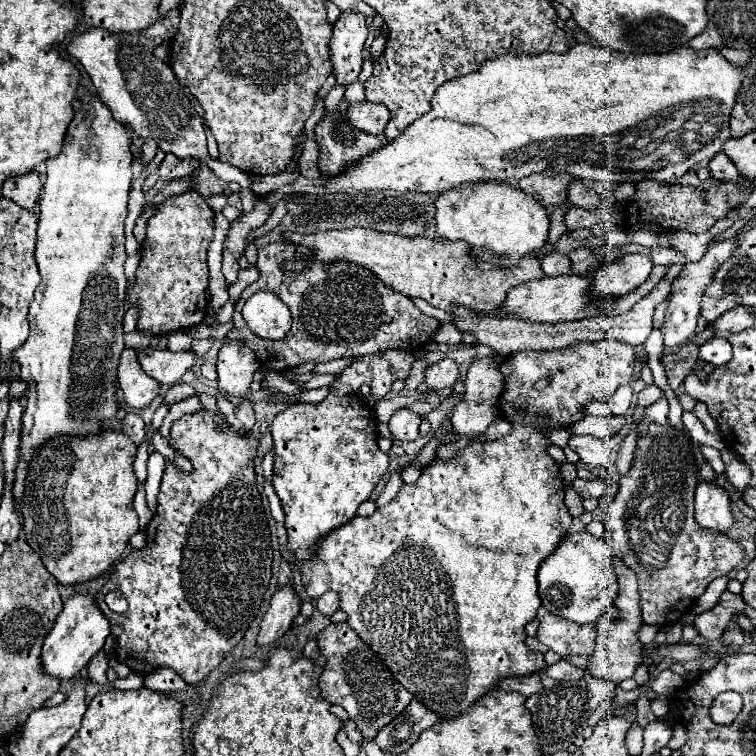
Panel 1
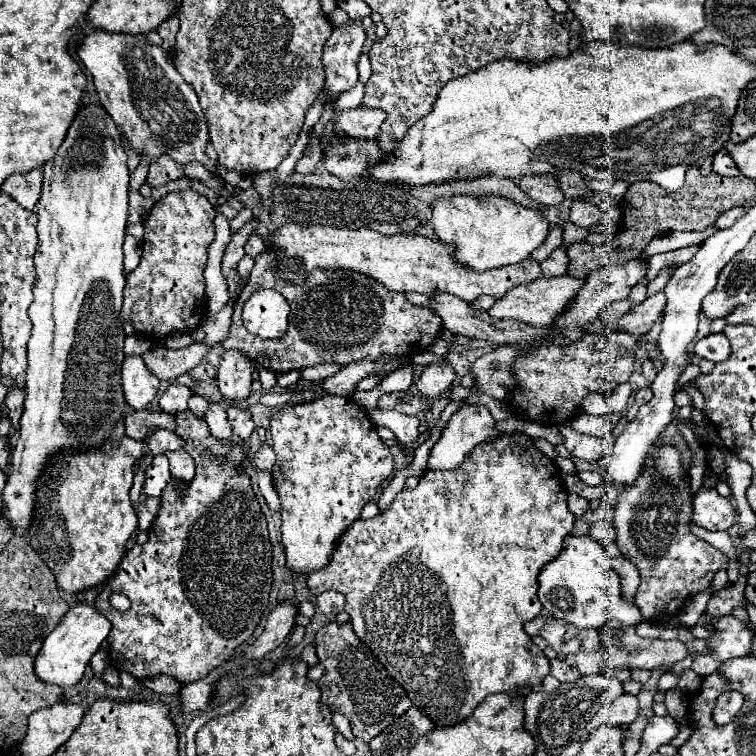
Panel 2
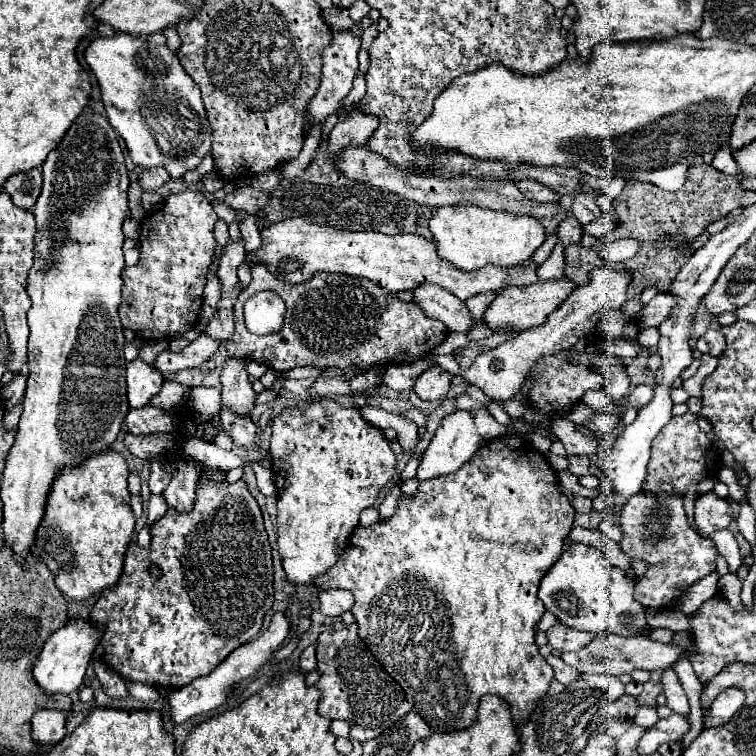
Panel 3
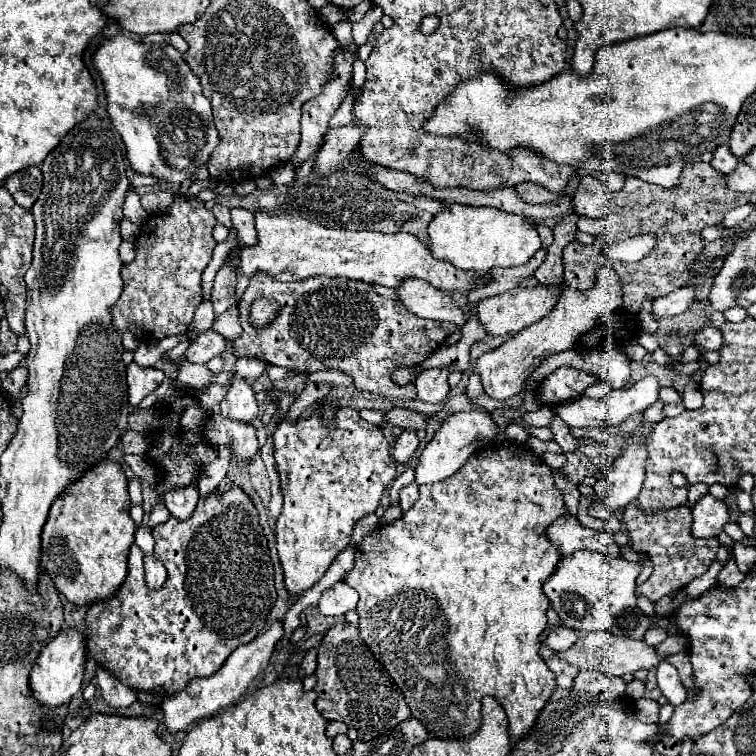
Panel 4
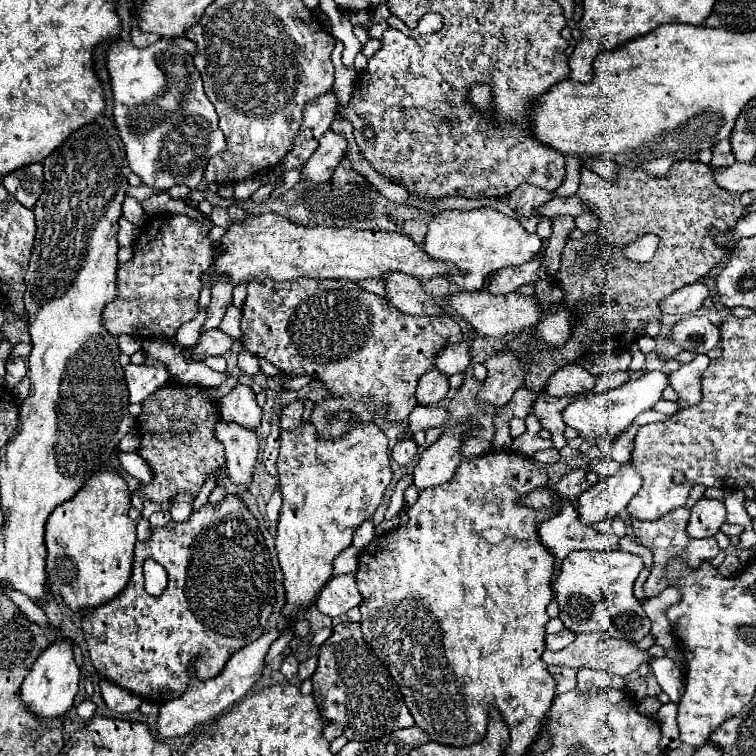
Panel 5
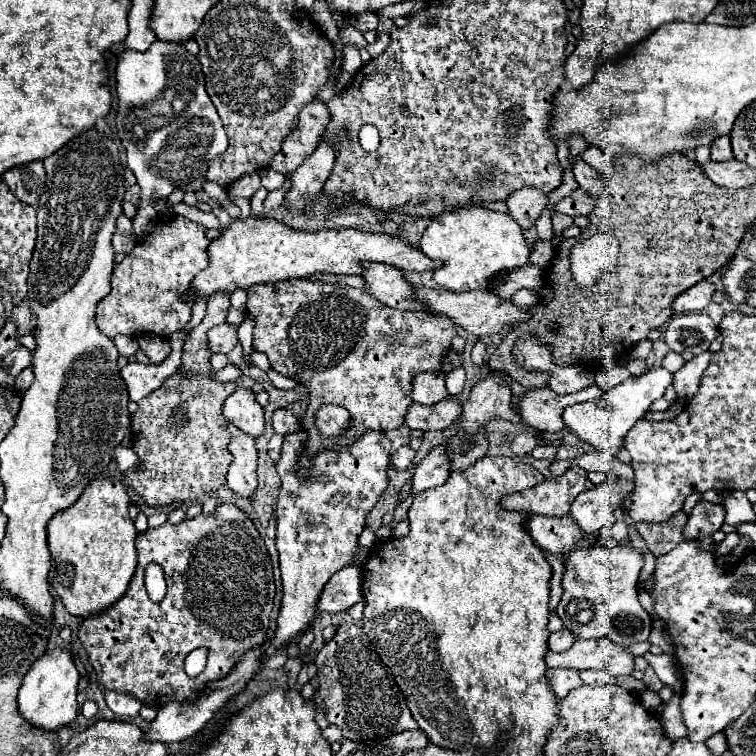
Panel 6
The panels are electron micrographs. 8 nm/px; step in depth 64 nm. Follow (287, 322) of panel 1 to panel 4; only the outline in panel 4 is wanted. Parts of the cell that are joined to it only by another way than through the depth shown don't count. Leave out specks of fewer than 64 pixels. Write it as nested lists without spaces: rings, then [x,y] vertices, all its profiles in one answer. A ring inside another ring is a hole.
[[[272,298],[254,300],[250,306],[250,324],[256,330],[262,330],[262,328],[270,326],[278,314],[280,314],[280,306],[276,300],[272,300]]]

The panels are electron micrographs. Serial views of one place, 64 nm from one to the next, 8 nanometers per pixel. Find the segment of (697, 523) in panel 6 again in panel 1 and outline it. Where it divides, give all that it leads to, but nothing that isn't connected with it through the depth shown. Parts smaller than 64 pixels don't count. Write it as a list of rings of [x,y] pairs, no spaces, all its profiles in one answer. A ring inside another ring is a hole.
[[[700,482],[696,488],[696,522],[702,528],[726,532],[732,526],[732,508],[728,492],[716,482]]]

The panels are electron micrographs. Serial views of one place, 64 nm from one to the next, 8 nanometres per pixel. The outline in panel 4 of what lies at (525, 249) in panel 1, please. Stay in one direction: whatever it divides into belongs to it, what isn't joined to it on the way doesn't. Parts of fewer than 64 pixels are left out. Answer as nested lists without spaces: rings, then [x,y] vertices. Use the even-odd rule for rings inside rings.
[[[452,204],[432,218],[428,234],[428,246],[436,258],[448,260],[460,270],[474,270],[480,276],[488,274],[492,268],[498,266],[506,268],[526,264],[542,246],[538,230],[530,220],[500,212],[498,208],[474,208]]]

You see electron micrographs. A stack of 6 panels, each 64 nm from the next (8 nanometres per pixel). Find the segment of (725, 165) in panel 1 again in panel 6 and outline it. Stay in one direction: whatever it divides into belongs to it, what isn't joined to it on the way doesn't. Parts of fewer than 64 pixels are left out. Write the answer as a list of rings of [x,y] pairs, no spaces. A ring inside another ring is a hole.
[[[722,136],[722,138],[716,138],[712,144],[712,162],[726,162],[726,160],[732,160],[732,148],[730,148],[730,136]]]

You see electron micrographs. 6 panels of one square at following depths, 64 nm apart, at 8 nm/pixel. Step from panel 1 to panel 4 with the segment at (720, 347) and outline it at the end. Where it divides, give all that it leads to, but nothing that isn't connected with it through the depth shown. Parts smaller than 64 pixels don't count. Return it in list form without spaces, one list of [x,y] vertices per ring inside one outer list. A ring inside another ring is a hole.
[[[702,328],[694,334],[694,344],[698,346],[700,352],[708,352],[708,350],[720,350],[722,346],[722,334],[718,328]]]

